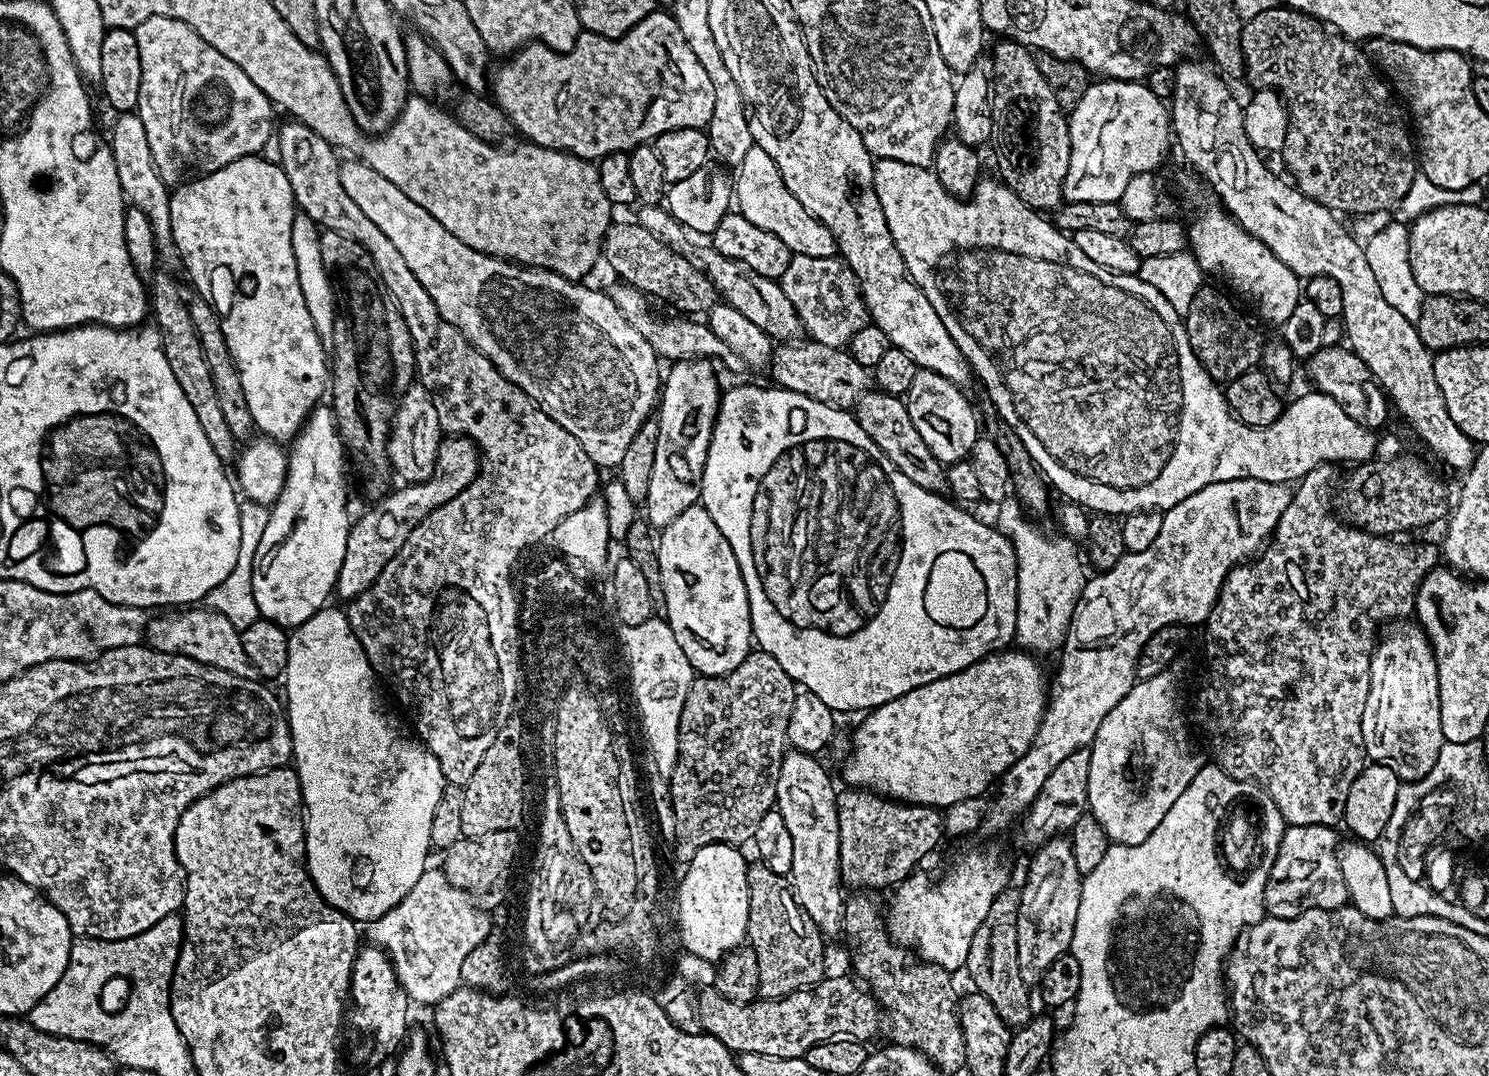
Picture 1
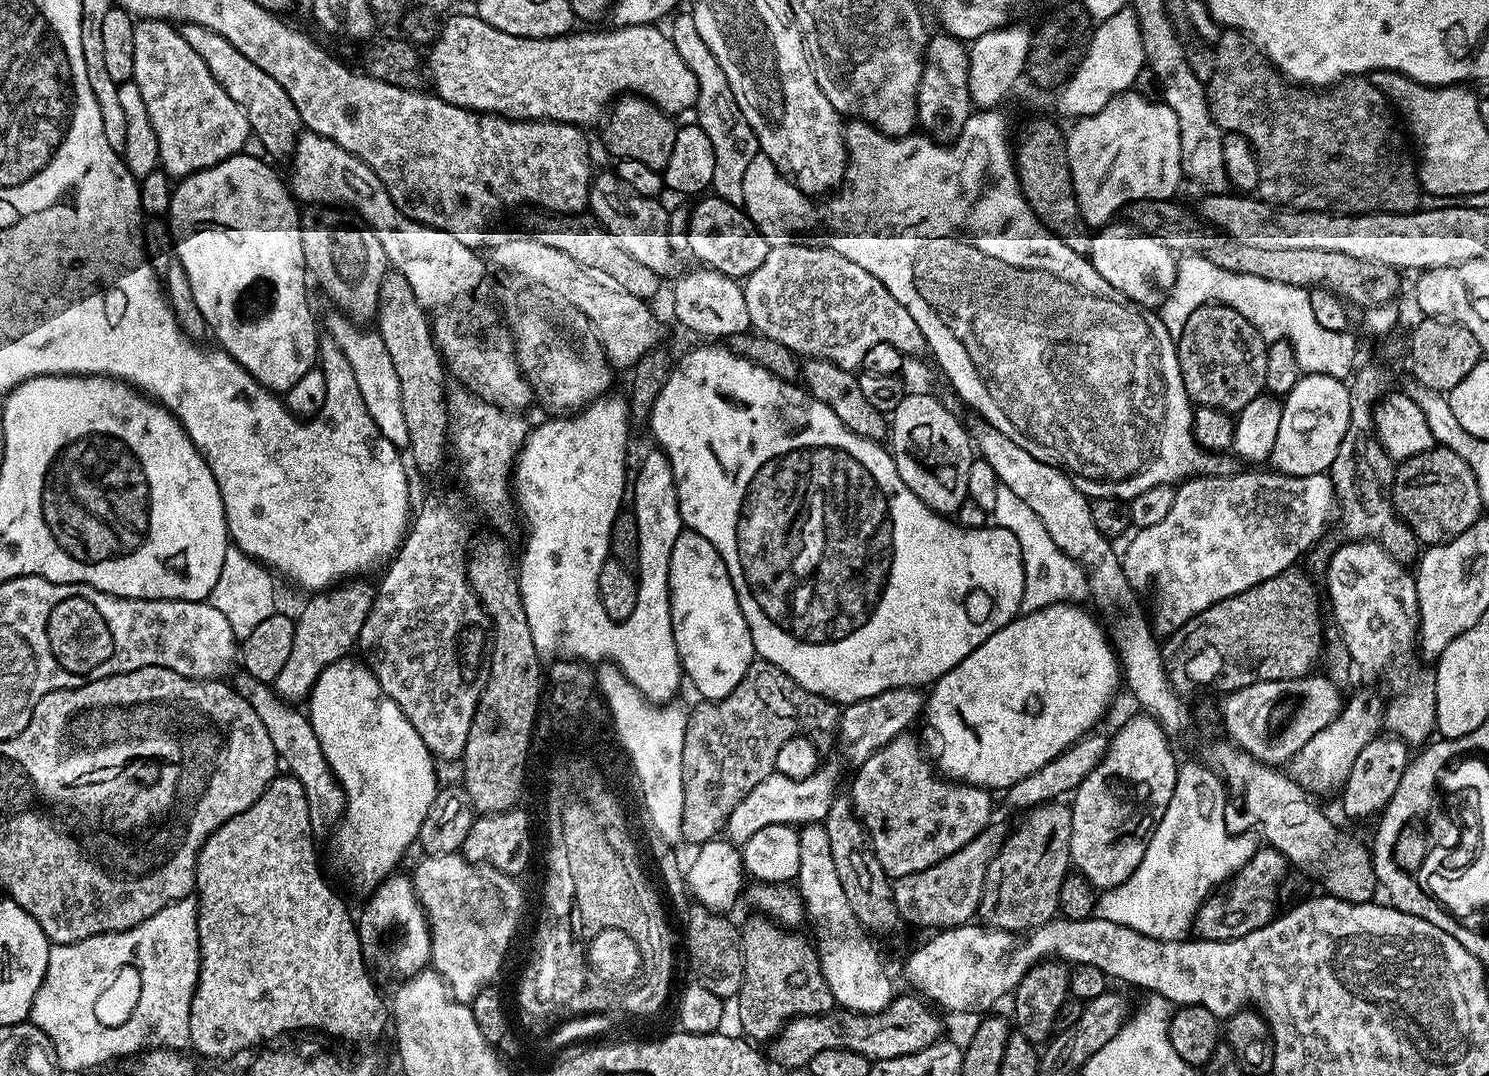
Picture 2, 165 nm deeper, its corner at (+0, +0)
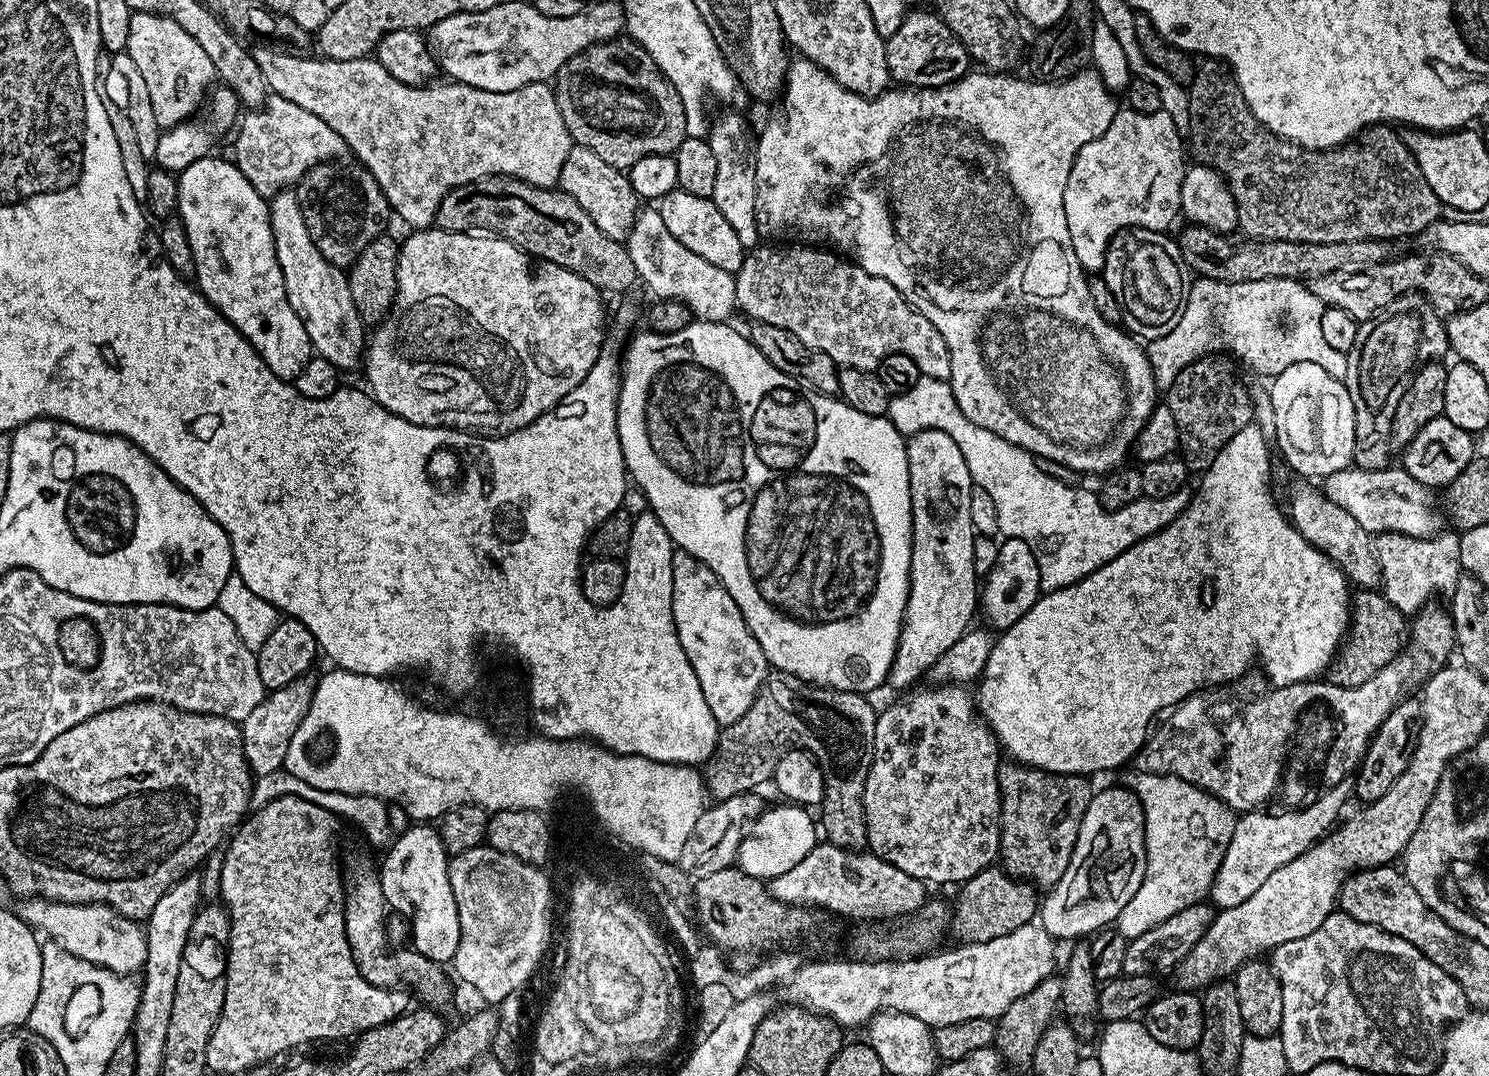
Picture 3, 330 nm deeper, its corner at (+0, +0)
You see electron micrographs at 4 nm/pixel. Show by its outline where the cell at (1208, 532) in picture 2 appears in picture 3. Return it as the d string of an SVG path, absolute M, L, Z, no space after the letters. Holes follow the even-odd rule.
M1349 466L1323 477L1322 491L1330 502L1338 502L1346 514L1354 514L1358 526L1370 534L1397 532L1419 537L1434 537L1441 531L1441 513L1432 505L1433 493L1402 466L1382 470L1362 470Z

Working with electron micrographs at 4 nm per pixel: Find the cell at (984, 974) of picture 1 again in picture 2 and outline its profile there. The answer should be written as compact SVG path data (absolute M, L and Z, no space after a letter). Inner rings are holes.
M1064 802L1037 804L1035 808L1028 809L1023 813L1024 821L1013 832L1011 829L1005 835L1003 846L986 870L986 882L978 909L979 919L987 927L998 928L1002 932L1020 934L1025 930L1041 928L1045 922L1057 915L1058 890L1062 890L1062 882L1068 876L1072 863L1070 854L1072 809L1067 803L1062 803Z

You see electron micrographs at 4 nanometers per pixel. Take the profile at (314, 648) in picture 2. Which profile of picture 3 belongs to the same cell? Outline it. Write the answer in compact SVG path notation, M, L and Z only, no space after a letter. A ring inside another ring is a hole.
M308 676L296 679L284 687L269 691L265 698L241 721L243 752L253 775L260 776L283 767L287 747L295 730L309 710L315 681Z

